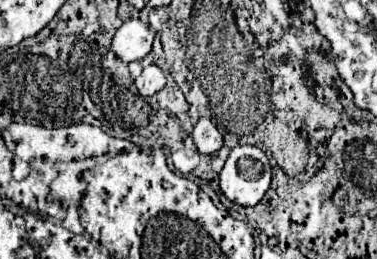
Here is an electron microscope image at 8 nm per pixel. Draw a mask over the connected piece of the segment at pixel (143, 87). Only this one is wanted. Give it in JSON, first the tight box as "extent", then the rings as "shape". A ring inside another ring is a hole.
{"extent":[134,65,166,97],"shape":[[[148,65],[148,67],[144,67],[142,75],[140,75],[134,83],[136,83],[138,93],[140,93],[142,97],[150,97],[150,95],[158,93],[158,91],[166,85],[166,77],[164,77],[164,73],[160,71],[160,67]]]}

